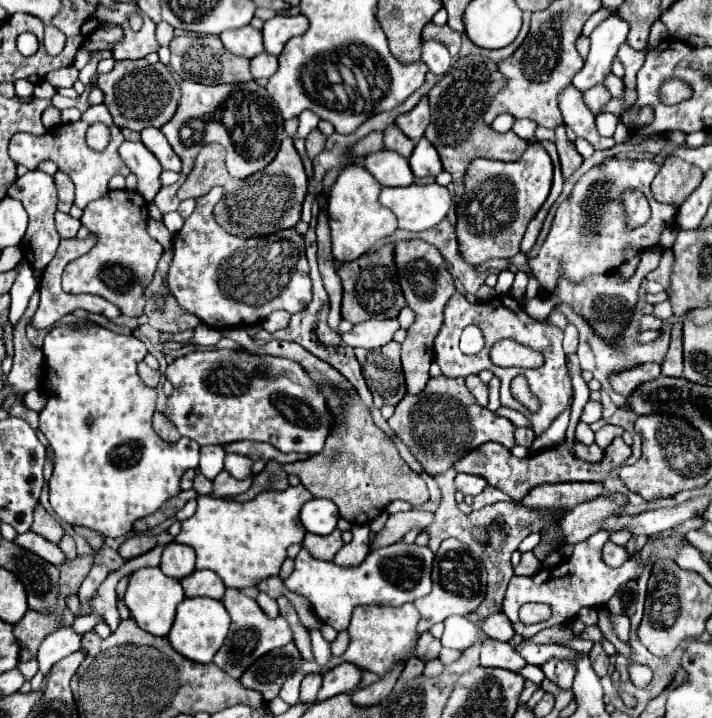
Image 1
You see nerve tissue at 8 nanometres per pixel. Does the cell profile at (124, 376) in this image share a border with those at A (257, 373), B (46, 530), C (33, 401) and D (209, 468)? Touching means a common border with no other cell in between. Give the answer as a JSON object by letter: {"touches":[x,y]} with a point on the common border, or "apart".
{"A":{"touches":[192,439]},"B":{"touches":[55,516]},"C":{"touches":[46,396]},"D":{"touches":[199,457]}}

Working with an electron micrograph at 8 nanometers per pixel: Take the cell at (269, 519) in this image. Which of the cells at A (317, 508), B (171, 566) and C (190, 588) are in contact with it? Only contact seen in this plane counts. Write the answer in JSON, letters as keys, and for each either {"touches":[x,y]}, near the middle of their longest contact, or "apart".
{"A":{"touches":[298,515]},"B":{"touches":[193,550]},"C":{"touches":[215,573]}}

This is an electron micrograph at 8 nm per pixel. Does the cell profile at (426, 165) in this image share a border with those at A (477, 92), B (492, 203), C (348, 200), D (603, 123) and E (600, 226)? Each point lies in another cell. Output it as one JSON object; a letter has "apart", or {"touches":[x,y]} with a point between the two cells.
{"A":{"touches":[436,151]},"B":"apart","C":"apart","D":"apart","E":"apart"}

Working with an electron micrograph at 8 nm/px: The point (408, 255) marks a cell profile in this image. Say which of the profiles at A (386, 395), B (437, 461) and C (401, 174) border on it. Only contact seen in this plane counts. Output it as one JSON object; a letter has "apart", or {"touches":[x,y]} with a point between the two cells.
{"A":{"touches":[402,369]},"B":{"touches":[422,391]},"C":"apart"}

